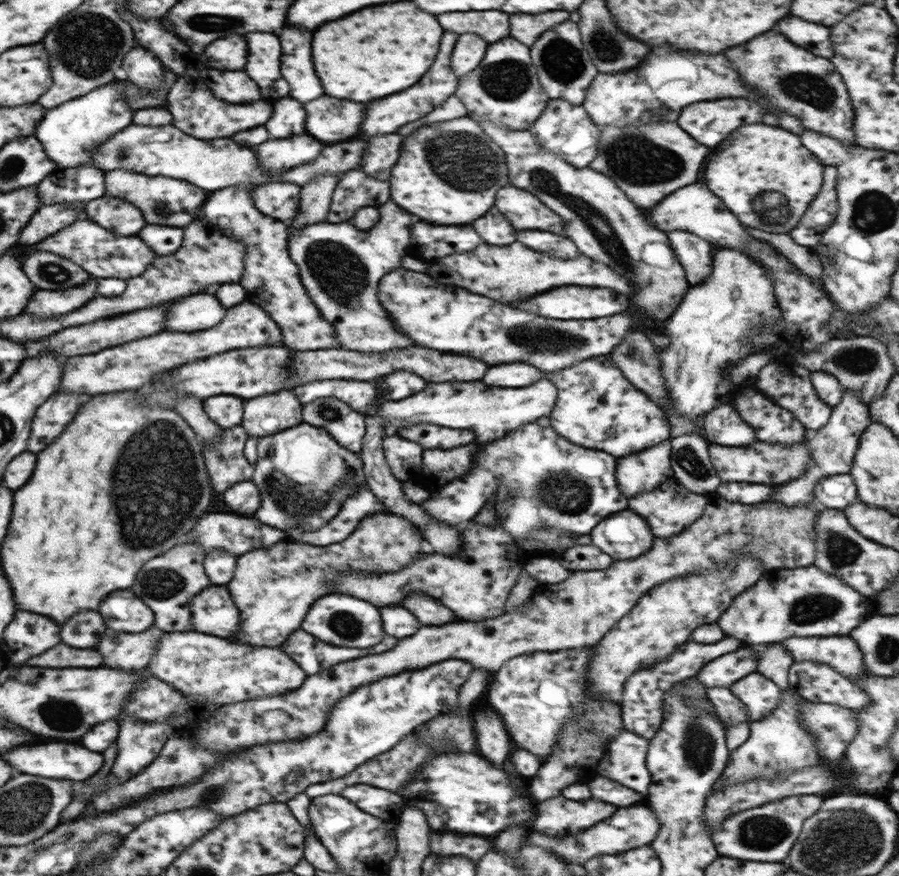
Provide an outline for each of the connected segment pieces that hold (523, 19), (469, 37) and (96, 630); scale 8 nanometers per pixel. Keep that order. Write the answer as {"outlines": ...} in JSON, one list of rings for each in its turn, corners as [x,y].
{"outlines":[[[[546,11],[542,14],[514,14],[509,16],[510,37],[527,47],[532,46],[546,30],[569,20],[568,11]]],[[[464,34],[458,38],[452,52],[452,70],[456,76],[464,76],[474,70],[484,58],[488,44],[476,34]]],[[[78,612],[74,620],[68,620],[62,630],[62,642],[70,644],[74,648],[94,648],[100,640],[102,634],[106,632],[104,620],[98,612]]]]}

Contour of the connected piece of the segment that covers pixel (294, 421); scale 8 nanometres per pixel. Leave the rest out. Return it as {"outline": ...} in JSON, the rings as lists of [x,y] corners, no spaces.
{"outline":[[[289,389],[273,392],[269,395],[256,396],[253,399],[242,401],[243,418],[240,425],[249,437],[272,436],[302,423],[302,407],[303,405],[299,401],[296,392]]]}

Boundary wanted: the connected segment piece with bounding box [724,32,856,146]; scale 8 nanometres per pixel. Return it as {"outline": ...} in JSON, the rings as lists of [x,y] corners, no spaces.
{"outline":[[[766,32],[754,40],[730,48],[724,52],[730,62],[736,62],[740,76],[750,84],[760,96],[768,98],[772,106],[796,116],[801,123],[814,132],[822,132],[842,144],[856,144],[853,120],[854,108],[842,77],[835,71],[830,60],[824,60],[789,42],[776,32]]]}

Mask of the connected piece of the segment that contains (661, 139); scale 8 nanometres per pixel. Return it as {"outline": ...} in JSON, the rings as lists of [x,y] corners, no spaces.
{"outline":[[[654,122],[640,127],[599,126],[601,143],[589,167],[609,176],[626,192],[626,196],[642,208],[652,208],[674,190],[698,180],[710,148],[698,144],[676,122]]]}

